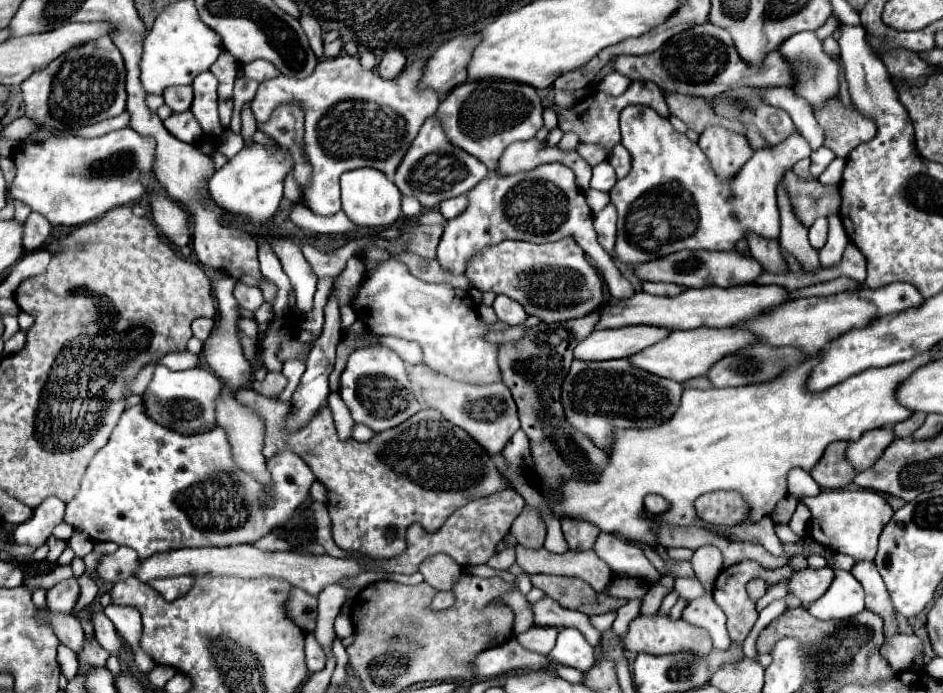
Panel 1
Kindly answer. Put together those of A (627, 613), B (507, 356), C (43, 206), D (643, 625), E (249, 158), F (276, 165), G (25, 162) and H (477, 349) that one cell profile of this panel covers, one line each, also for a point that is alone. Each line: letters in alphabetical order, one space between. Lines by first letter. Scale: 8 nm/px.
A
B
C G
D
E F
H

